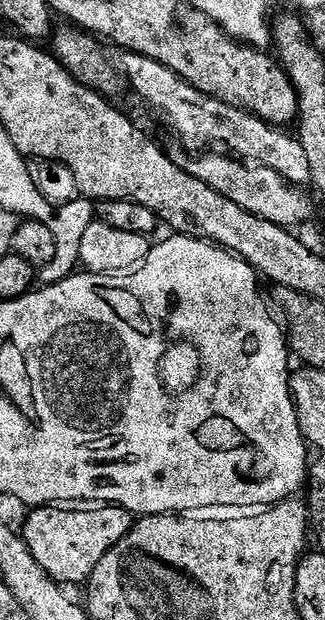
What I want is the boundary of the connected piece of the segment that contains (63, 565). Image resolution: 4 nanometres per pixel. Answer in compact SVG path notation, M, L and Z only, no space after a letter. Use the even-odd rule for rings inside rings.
M34 506L29 509L26 524L20 529L26 539L28 550L32 550L32 558L44 566L44 570L55 582L63 586L70 584L85 585L90 575L100 566L100 558L108 554L132 530L135 522L134 513L121 506Z

